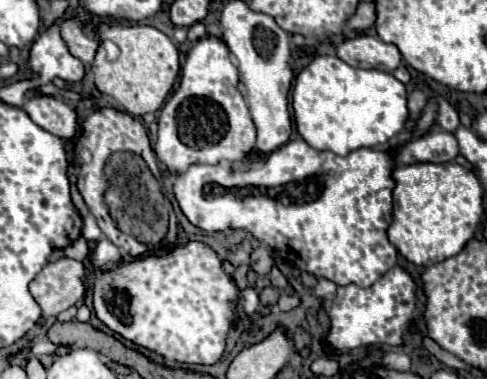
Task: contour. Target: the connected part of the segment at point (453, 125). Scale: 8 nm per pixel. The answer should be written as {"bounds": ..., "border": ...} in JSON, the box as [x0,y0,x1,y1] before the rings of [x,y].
{"bounds":[438,96,460,134],"border":[[[438,96],[438,124],[446,130],[446,132],[450,132],[450,134],[454,134],[456,132],[456,128],[460,126],[460,118],[458,118],[458,112],[456,112],[456,108],[454,106],[450,106],[444,98],[440,98]]]}

